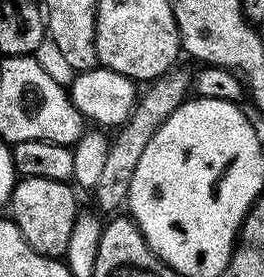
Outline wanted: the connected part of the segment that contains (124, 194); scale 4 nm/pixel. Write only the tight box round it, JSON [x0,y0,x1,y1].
[92,68,191,215]

